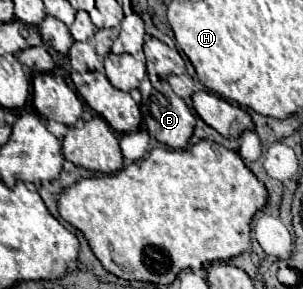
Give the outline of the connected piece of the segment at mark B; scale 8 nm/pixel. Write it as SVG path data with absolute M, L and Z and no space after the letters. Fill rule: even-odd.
M144 79L140 83L140 93L142 93L142 103L140 103L140 111L142 111L142 119L146 123L146 129L150 135L154 135L160 143L172 147L172 149L180 149L186 147L192 133L194 133L194 125L196 125L196 117L194 113L188 109L188 105L172 91L172 87L168 85L168 81L158 79Z

